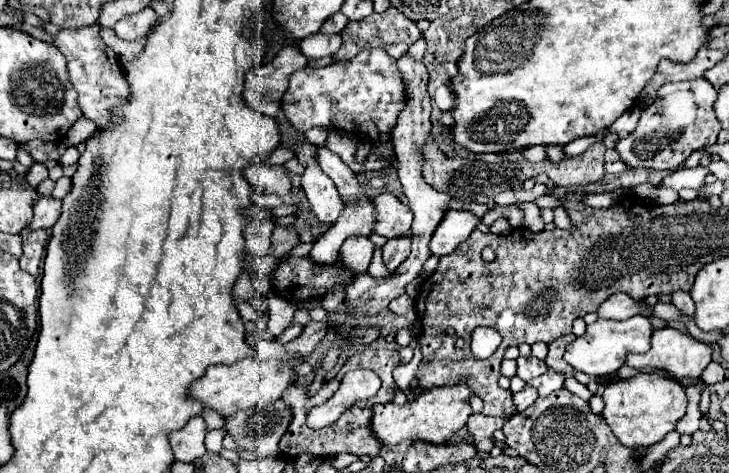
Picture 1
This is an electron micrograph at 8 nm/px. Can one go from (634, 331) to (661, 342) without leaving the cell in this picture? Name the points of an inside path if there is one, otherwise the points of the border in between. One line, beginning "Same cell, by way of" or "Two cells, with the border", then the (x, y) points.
Two cells, with the border (625, 366), (625, 362), (629, 354), (640, 354), (648, 351), (648, 349), (651, 347), (651, 336), (653, 332)

